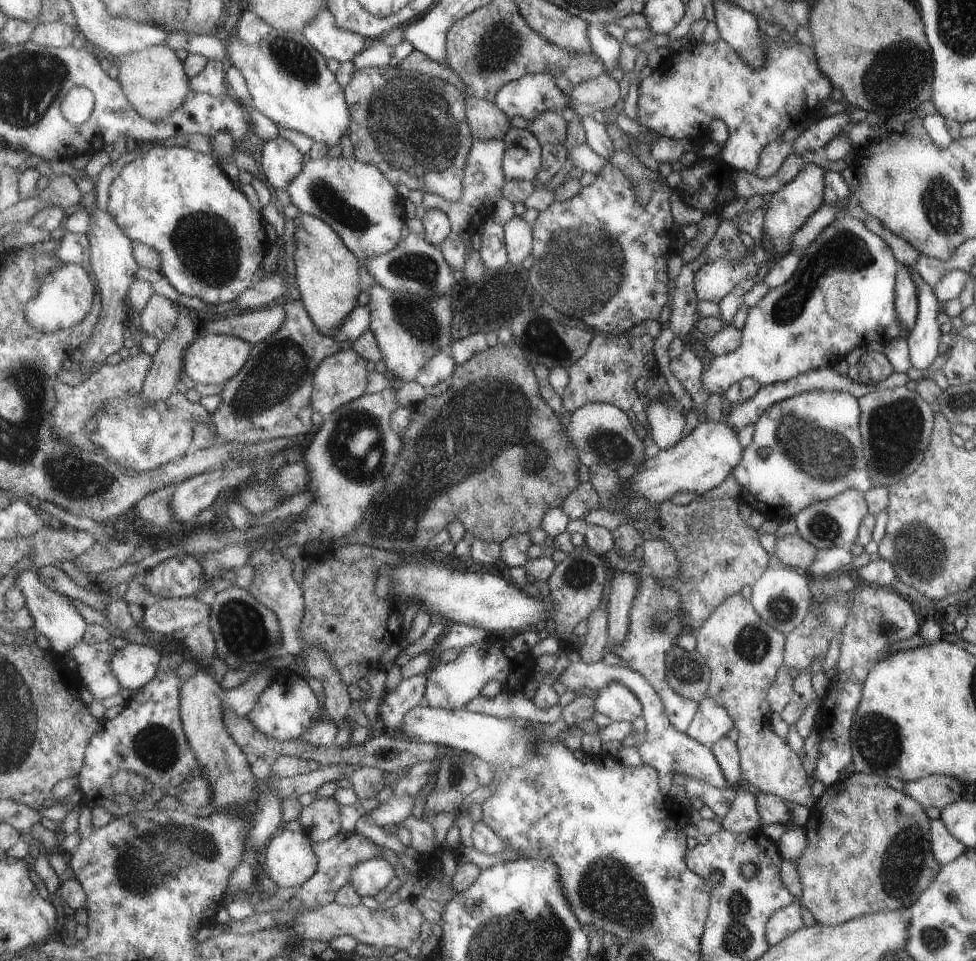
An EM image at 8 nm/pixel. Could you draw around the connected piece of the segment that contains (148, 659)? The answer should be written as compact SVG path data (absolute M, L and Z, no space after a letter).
M127 643L115 651L110 667L123 688L143 689L157 674L162 653L147 644Z

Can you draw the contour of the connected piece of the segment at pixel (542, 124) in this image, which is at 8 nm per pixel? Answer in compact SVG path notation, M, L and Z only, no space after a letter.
M547 111L529 122L528 128L539 139L544 147L546 144L563 144L566 142L569 123L557 112Z

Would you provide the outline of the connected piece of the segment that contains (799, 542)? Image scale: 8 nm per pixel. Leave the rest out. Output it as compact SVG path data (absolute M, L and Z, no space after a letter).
M800 535L779 537L775 544L775 555L781 564L795 570L807 571L817 552L816 546L802 539Z

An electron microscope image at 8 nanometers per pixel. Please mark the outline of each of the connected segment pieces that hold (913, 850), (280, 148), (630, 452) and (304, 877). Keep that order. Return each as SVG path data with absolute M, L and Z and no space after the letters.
M852 772L844 777L841 781L837 781L830 787L825 787L821 795L814 802L814 806L808 815L803 830L806 834L806 847L803 854L796 858L793 862L798 872L799 882L801 883L801 896L797 897L800 906L807 908L811 912L817 923L822 925L840 925L842 922L848 921L853 917L859 917L861 914L869 912L907 909L913 904L917 897L925 890L935 878L937 871L940 869L938 862L932 857L930 851L930 842L928 837L928 826L930 819L925 815L924 807L913 798L903 794L903 791L896 791L886 785L886 778L876 774L865 774L864 772Z
M281 135L262 148L261 167L266 183L275 189L288 190L289 183L302 171L305 156Z
M589 403L575 410L565 422L566 435L572 440L580 452L581 462L591 468L594 464L606 464L612 469L617 469L623 464L641 466L645 460L645 444L635 432L633 420L627 416L627 411L609 403Z
M283 829L266 848L263 870L279 887L304 885L319 868L320 859L308 833Z

